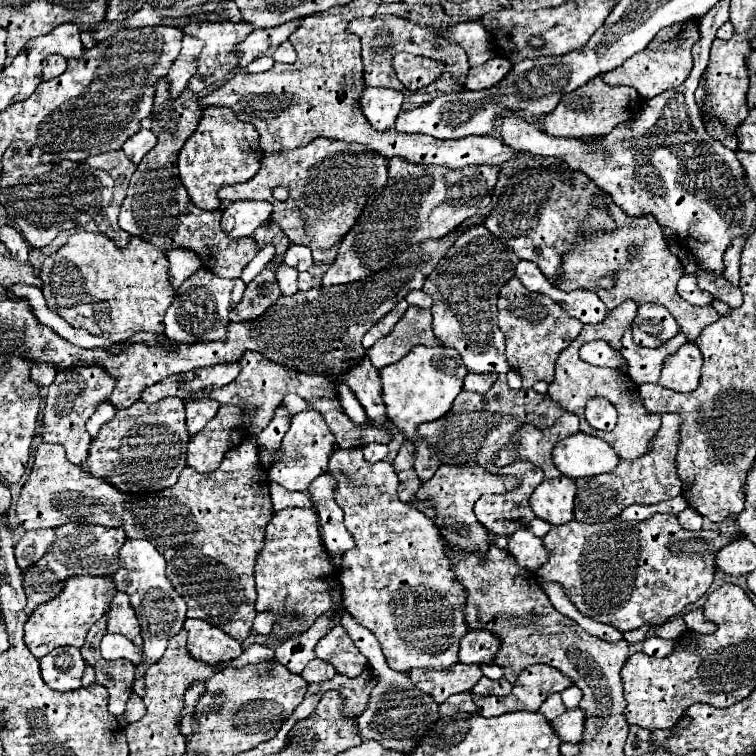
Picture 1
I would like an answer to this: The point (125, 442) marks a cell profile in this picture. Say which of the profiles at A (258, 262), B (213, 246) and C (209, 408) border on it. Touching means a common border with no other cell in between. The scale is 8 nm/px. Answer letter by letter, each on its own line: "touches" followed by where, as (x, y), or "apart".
A: apart
B: apart
C: touches (185, 421)

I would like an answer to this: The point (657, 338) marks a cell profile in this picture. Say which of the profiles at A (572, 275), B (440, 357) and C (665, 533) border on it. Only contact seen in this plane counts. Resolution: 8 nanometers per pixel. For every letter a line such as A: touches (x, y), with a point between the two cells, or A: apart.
A: touches (666, 309)
B: apart
C: apart

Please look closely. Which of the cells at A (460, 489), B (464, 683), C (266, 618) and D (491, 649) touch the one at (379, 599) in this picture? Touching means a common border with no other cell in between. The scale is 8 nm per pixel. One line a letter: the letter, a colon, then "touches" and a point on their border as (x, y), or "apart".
A: touches (439, 532)
B: touches (432, 668)
C: apart
D: touches (459, 644)

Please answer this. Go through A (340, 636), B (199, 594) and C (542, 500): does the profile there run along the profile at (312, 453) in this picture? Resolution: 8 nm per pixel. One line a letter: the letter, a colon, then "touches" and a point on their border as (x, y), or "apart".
A: apart
B: touches (267, 474)
C: apart

